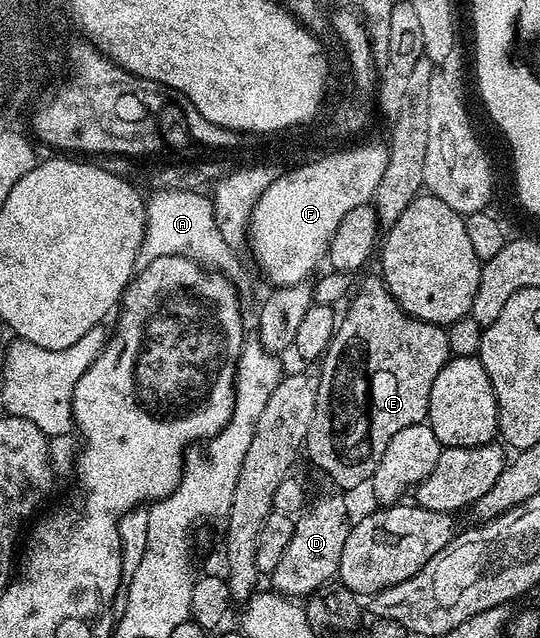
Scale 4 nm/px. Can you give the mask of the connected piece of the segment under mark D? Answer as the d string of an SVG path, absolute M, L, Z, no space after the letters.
M320 496L309 512L303 512L294 523L294 534L290 546L286 546L286 554L282 554L282 562L270 573L271 587L289 598L307 598L321 591L327 585L324 583L339 573L342 546L346 546L350 527L348 508L340 496Z

